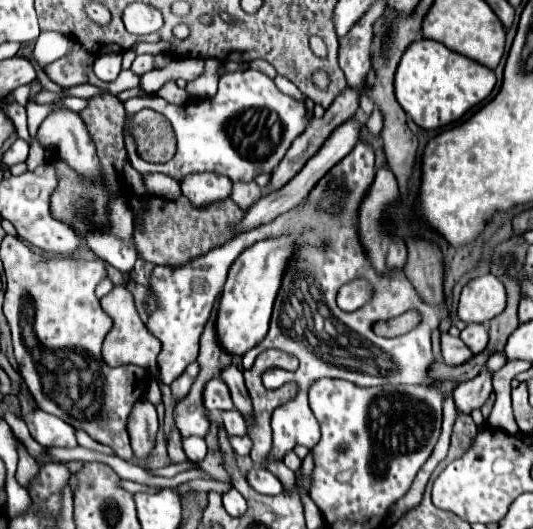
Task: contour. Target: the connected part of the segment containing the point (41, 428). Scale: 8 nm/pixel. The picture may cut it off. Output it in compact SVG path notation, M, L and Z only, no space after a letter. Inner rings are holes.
M31 410L23 416L23 422L27 424L31 436L43 444L43 446L63 446L63 448L75 448L75 428L57 416L51 416L43 410Z

